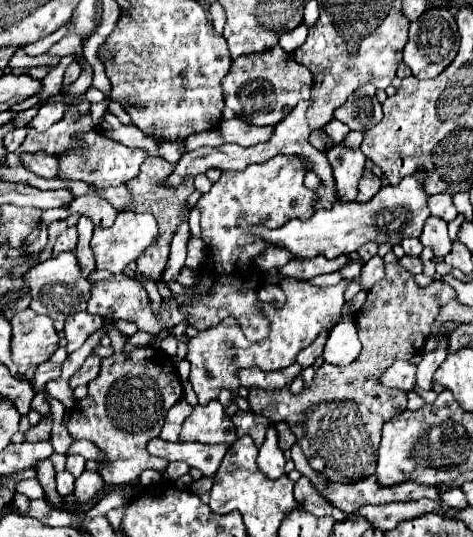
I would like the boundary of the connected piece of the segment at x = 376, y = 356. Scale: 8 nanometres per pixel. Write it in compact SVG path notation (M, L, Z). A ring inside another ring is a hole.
M392 251L384 255L384 267L386 273L382 281L378 281L366 297L366 303L362 309L356 313L356 329L360 331L360 343L362 343L362 353L354 363L348 367L336 367L336 365L320 365L310 389L290 395L288 389L274 389L274 391L264 391L264 389L250 389L248 403L254 413L268 417L272 423L286 421L290 429L294 431L300 447L304 449L304 455L312 469L322 471L330 481L338 483L354 483L360 481L368 475L374 473L376 469L376 455L378 455L378 445L380 445L380 435L382 435L382 425L390 421L394 415L406 409L408 393L406 391L396 391L390 387L382 387L379 382L380 376L396 360L410 360L424 347L426 339L432 333L434 321L440 313L440 307L456 299L454 287L446 285L444 281L432 281L428 287L418 287L414 283L414 277L400 265L400 261L394 257Z

